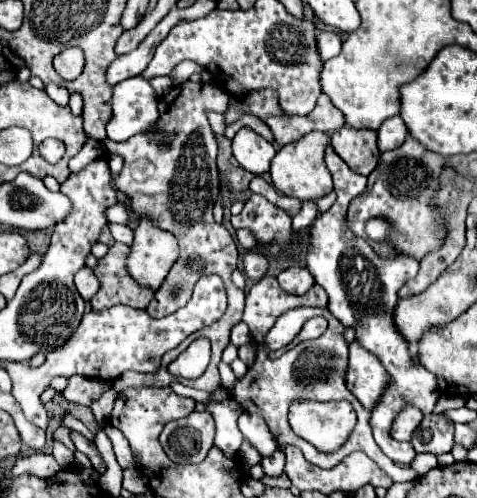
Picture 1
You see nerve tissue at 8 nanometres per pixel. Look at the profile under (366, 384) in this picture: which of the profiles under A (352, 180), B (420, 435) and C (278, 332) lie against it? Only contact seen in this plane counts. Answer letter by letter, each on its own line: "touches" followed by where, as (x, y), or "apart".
A: touches (380, 364)
B: apart
C: touches (346, 385)

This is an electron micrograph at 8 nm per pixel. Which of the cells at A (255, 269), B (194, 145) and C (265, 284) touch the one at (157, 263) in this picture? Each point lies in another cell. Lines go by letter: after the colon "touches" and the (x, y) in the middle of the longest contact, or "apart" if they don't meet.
A: apart
B: touches (176, 242)
C: apart

